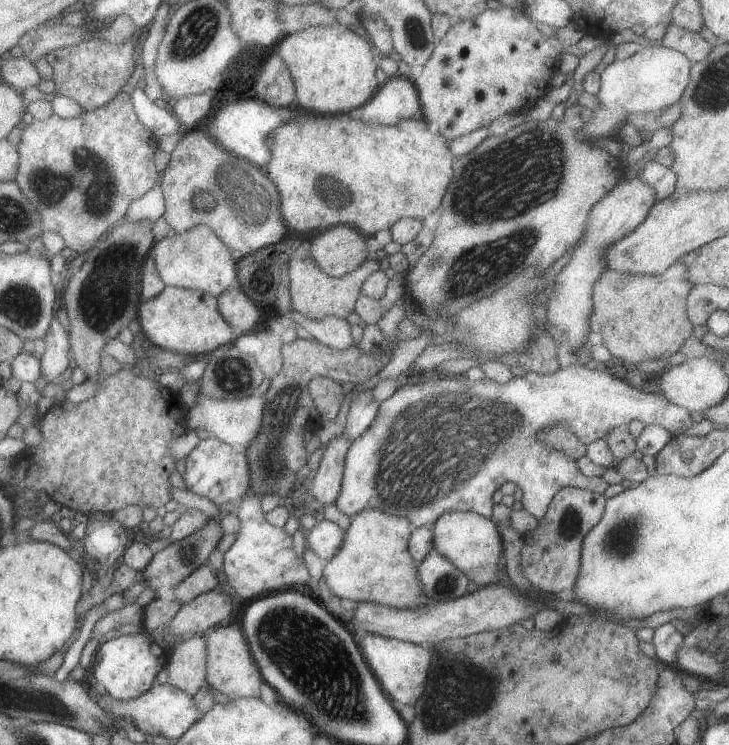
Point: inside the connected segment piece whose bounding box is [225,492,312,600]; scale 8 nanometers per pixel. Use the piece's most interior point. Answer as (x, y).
(263, 559)

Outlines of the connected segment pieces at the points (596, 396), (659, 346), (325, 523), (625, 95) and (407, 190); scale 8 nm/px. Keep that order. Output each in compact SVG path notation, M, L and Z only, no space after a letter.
M575 361L552 374L529 372L525 376L514 377L503 385L488 378L474 381L466 374L457 374L455 377L434 376L434 380L428 380L424 384L418 382L424 380L414 378L404 381L401 389L383 402L378 418L371 428L353 442L347 461L343 492L335 502L339 510L351 519L366 509L380 509L397 517L406 517L415 527L431 527L440 516L452 511L472 511L490 519L494 505L492 495L508 481L514 482L522 490L523 508L541 519L546 514L550 501L561 488L576 487L604 494L609 487L602 477L584 476L576 461L563 452L538 442L536 433L541 428L566 421L576 436L587 444L602 439L614 427L628 426L633 420L640 420L645 426L663 426L673 436L682 434L693 423L692 413L688 409L670 402L661 392L646 394L606 371L591 370Z
M679 260L659 275L634 275L608 269L593 284L593 312L589 325L593 338L597 338L617 362L638 364L672 357L687 338L693 335L693 324L687 315L687 298L693 284L690 282L687 266Z
M324 519L319 521L309 535L307 544L324 563L331 561L343 548L348 530L340 524Z
M651 45L641 46L634 55L626 59L613 61L600 72L601 89L597 94L600 103L598 104L598 110L593 112L593 117L588 121L585 130L582 132L585 139L597 142L597 138L600 136L615 138L615 132L619 132L622 126L626 124L628 115L657 111L680 101L691 79L691 66L690 60L681 52L668 47L653 47Z
M317 113L300 114L300 118L296 118L294 122L282 125L271 134L268 142L273 150L274 160L270 166L270 174L272 178L276 178L276 184L280 186L282 194L284 194L283 216L286 218L289 228L294 232L304 232L304 234L314 234L314 232L329 231L332 227L338 225L353 225L360 229L368 237L374 237L378 232L382 232L385 228L391 229L397 222L405 218L424 219L428 214L432 214L435 210L439 210L442 205L443 198L446 196L447 189L452 185L454 180L454 152L448 150L448 142L440 133L432 134L429 124L425 119L408 119L397 125L382 126L377 122L366 122L364 119L356 120L348 113L341 115L320 115Z

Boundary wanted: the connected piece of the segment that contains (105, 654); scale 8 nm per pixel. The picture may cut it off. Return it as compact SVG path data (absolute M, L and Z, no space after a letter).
M147 632L136 635L122 635L105 642L100 649L99 663L95 666L95 676L100 689L115 699L132 700L140 698L152 690L160 674L160 658L152 652L154 640Z

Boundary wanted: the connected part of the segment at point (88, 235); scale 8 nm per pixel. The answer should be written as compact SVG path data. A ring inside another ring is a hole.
M128 89L124 90L120 96L114 97L106 106L84 113L81 117L66 118L54 114L48 120L34 120L29 126L24 126L22 141L18 146L21 152L21 165L17 181L26 193L26 196L31 200L31 203L36 206L37 211L43 216L43 229L46 232L54 230L59 233L66 240L66 245L74 251L75 255L88 254L102 239L126 221L126 214L128 214L128 210L130 210L134 200L138 200L138 198L143 200L143 198L148 197L148 192L152 188L156 188L158 184L162 186L164 173L160 172L158 166L156 166L156 154L161 149L159 147L159 139L155 136L154 131L141 121L135 107L133 95L128 95L126 91Z

